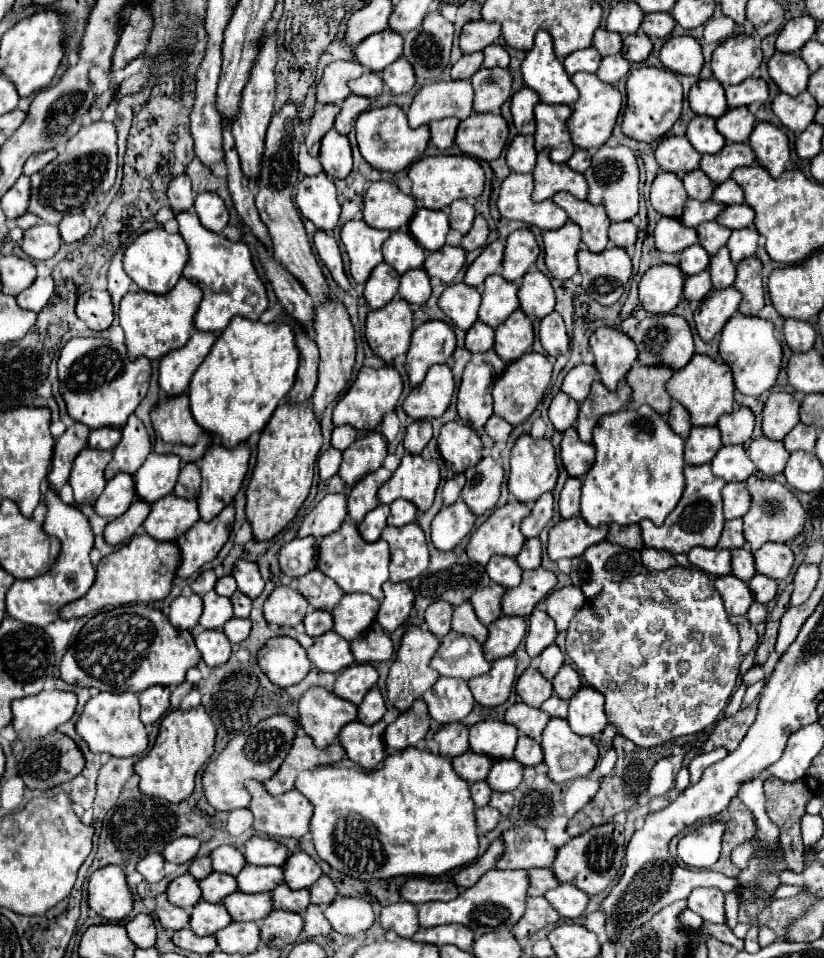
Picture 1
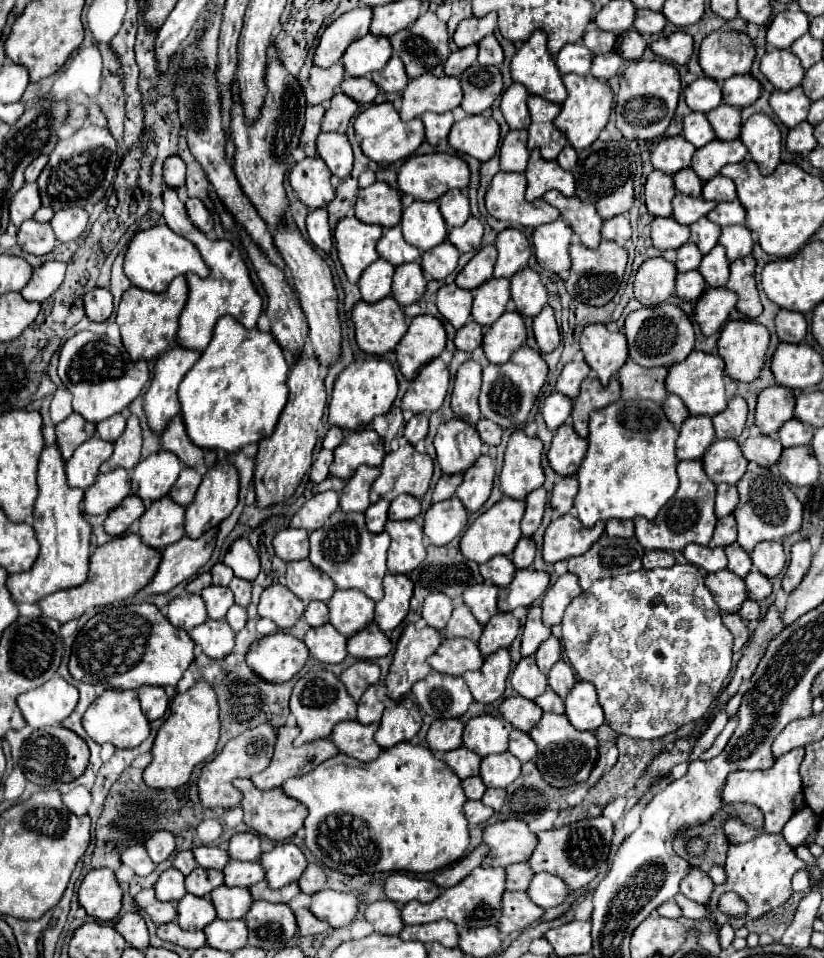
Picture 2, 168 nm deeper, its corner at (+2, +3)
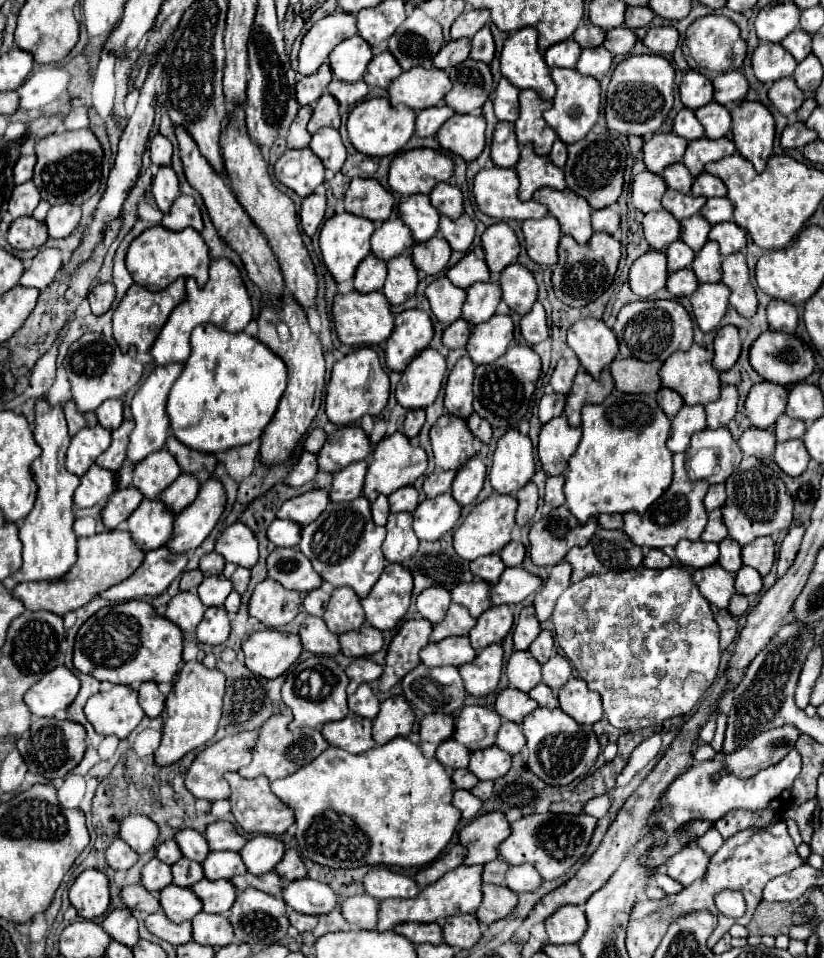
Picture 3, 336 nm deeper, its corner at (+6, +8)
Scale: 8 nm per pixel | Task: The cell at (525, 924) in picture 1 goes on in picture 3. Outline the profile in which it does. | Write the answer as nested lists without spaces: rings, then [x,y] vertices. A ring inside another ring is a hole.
[[[484,884],[482,886],[482,904],[478,906],[476,918],[484,926],[492,924],[492,922],[504,918],[506,914],[510,914],[514,910],[516,902],[518,902],[518,896],[514,892],[510,892],[510,888]]]

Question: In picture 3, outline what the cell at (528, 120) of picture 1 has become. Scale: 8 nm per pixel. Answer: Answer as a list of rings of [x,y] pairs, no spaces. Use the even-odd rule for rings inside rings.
[[[500,78],[494,92],[494,114],[498,120],[506,120],[506,122],[518,120],[518,112],[520,112],[518,94],[520,90],[516,86],[512,86],[506,78]]]

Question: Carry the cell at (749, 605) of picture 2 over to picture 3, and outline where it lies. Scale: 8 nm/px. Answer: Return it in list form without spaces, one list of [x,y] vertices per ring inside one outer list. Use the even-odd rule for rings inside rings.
[[[734,594],[730,604],[728,604],[728,612],[734,616],[734,618],[740,618],[742,614],[748,612],[748,598],[742,596],[742,594]]]

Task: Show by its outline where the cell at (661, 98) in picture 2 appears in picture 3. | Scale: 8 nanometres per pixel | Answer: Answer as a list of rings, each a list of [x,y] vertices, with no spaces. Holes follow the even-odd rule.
[[[658,54],[628,56],[612,72],[604,108],[606,124],[610,130],[626,136],[654,134],[660,130],[662,122],[666,120],[672,108],[674,100],[672,94],[674,94],[674,68],[664,56]]]

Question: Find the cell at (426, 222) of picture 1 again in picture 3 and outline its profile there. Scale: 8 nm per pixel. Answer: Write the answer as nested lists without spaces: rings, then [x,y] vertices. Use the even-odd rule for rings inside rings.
[[[424,194],[408,196],[398,206],[400,218],[408,228],[412,230],[412,236],[416,242],[426,242],[438,232],[438,218],[440,214],[430,204],[430,198]]]

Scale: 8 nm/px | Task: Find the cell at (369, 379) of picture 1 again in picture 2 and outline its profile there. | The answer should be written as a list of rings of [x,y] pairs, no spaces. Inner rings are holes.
[[[386,359],[354,361],[338,375],[338,379],[334,383],[334,393],[332,393],[332,399],[328,405],[328,421],[330,421],[330,425],[338,425],[348,431],[362,429],[376,415],[388,413],[396,395],[398,395],[396,371]]]

